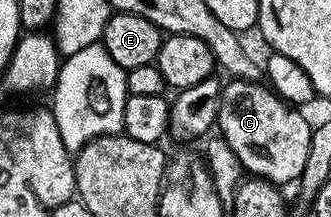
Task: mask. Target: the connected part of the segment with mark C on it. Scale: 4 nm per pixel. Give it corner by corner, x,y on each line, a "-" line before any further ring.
230,80
223,85
216,123
217,133
226,141
228,148
232,148
238,158
238,165
247,175
266,178
275,184
297,183
304,172
304,164
308,164
312,122
302,115
301,109
278,97
269,85
261,86
260,83
258,80

